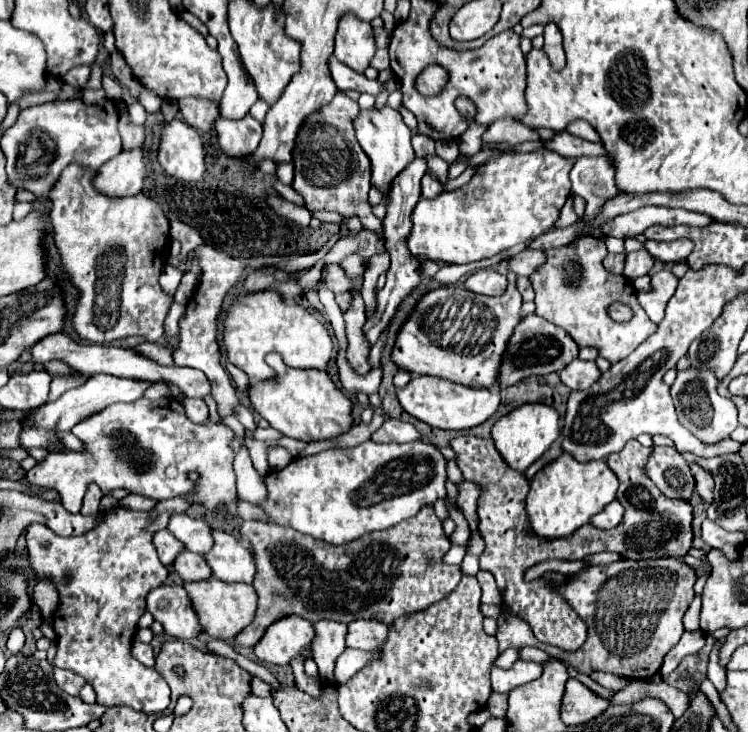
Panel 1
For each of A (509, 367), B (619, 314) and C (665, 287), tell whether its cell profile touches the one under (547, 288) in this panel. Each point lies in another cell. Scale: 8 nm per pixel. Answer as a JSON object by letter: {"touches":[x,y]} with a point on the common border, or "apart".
{"A":{"touches":[559,327]},"B":{"touches":[625,305]},"C":{"touches":[643,310]}}

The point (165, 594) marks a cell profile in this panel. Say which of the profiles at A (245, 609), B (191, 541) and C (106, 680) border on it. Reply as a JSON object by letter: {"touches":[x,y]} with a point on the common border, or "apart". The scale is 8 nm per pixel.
{"A":{"touches":[193,608]},"B":"apart","C":{"touches":[150,593]}}

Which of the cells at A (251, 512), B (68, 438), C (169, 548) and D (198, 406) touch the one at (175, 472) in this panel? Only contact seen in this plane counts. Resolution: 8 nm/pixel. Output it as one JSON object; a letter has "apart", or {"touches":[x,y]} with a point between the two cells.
{"A":{"touches":[236,506]},"B":{"touches":[80,442]},"C":"apart","D":{"touches":[189,418]}}

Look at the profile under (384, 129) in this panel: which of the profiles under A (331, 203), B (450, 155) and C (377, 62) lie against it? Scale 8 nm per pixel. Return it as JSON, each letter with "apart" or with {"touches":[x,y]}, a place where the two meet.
{"A":{"touches":[362,147]},"B":"apart","C":"apart"}

